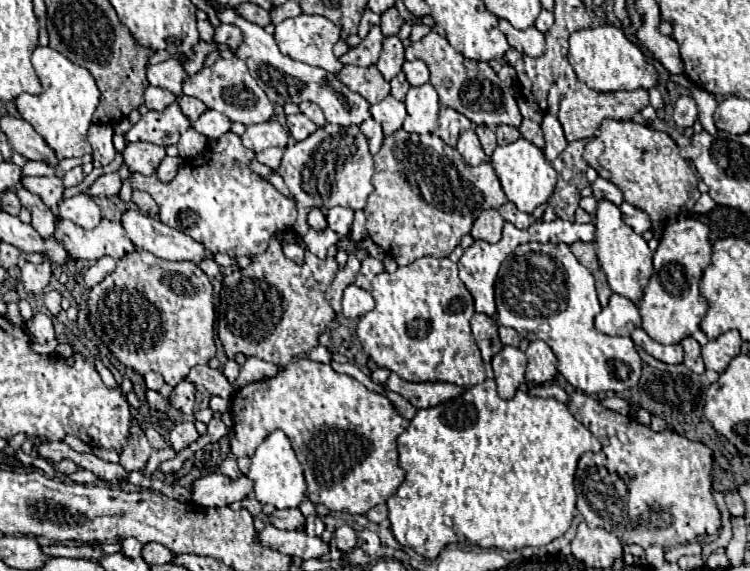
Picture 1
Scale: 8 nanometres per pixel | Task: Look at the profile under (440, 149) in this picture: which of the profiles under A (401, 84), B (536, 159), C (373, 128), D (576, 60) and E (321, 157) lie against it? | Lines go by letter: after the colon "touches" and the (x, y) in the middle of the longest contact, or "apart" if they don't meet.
A: apart
B: touches (498, 180)
C: touches (380, 147)
D: apart
E: touches (371, 181)

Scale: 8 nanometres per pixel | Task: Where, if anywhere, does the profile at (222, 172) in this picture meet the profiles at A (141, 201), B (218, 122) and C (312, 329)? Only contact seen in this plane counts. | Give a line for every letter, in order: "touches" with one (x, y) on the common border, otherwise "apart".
A: touches (152, 198)
B: touches (220, 136)
C: touches (269, 242)

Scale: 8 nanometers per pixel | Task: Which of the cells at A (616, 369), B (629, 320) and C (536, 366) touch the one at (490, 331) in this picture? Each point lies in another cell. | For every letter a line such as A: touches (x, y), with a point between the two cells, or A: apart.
A: touches (494, 322)
B: apart
C: apart

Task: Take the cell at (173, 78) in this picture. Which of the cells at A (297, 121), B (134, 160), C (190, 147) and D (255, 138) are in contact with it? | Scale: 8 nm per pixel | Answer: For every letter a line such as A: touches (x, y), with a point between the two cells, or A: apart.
A: apart
B: apart
C: apart
D: apart

